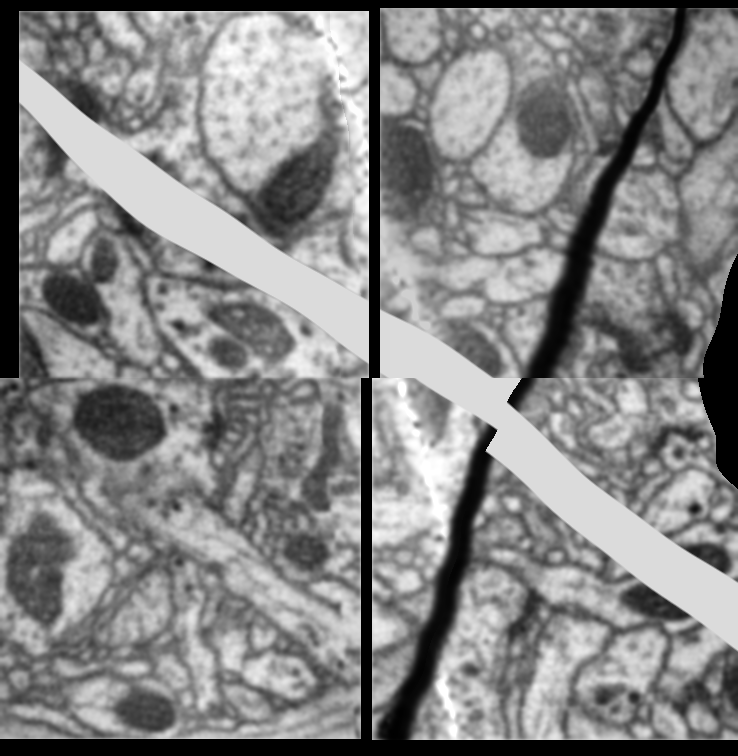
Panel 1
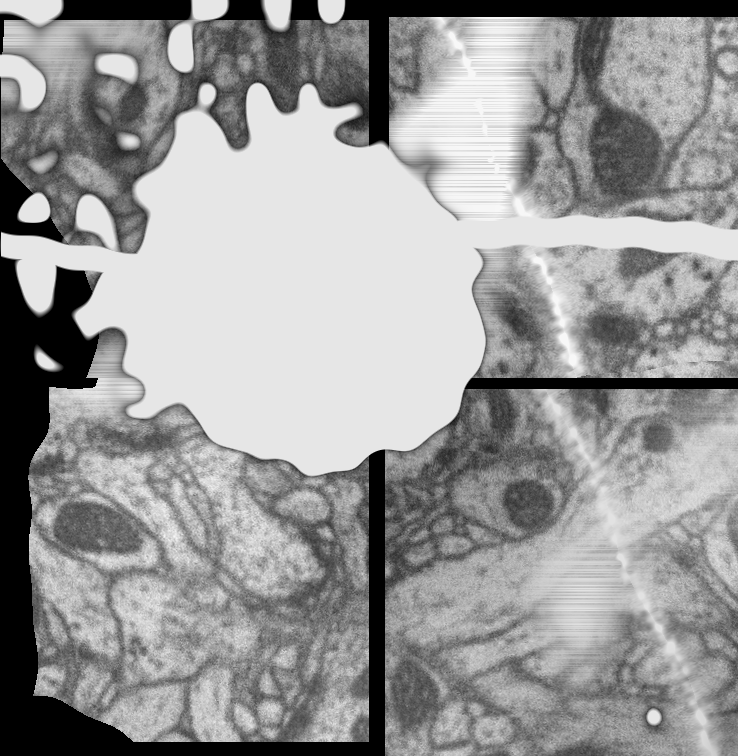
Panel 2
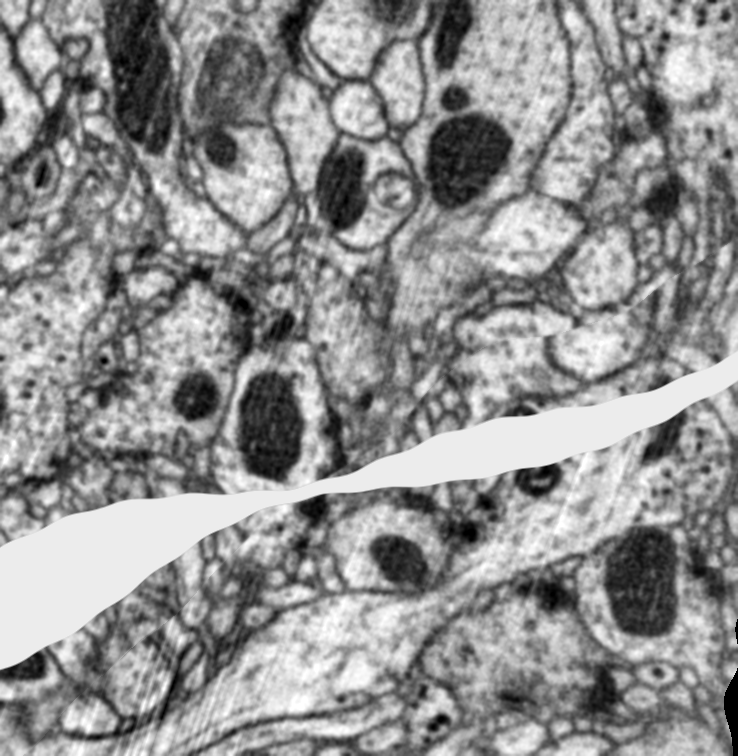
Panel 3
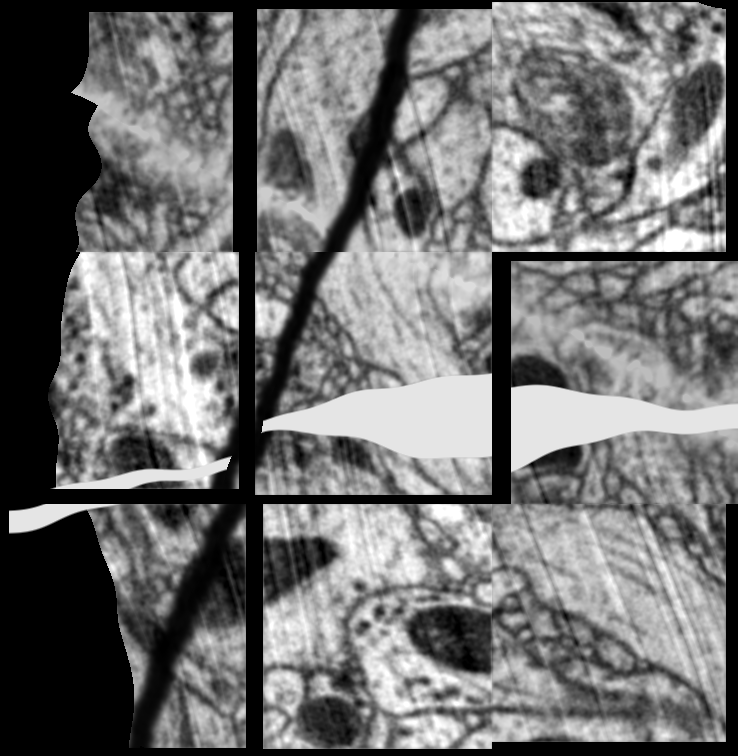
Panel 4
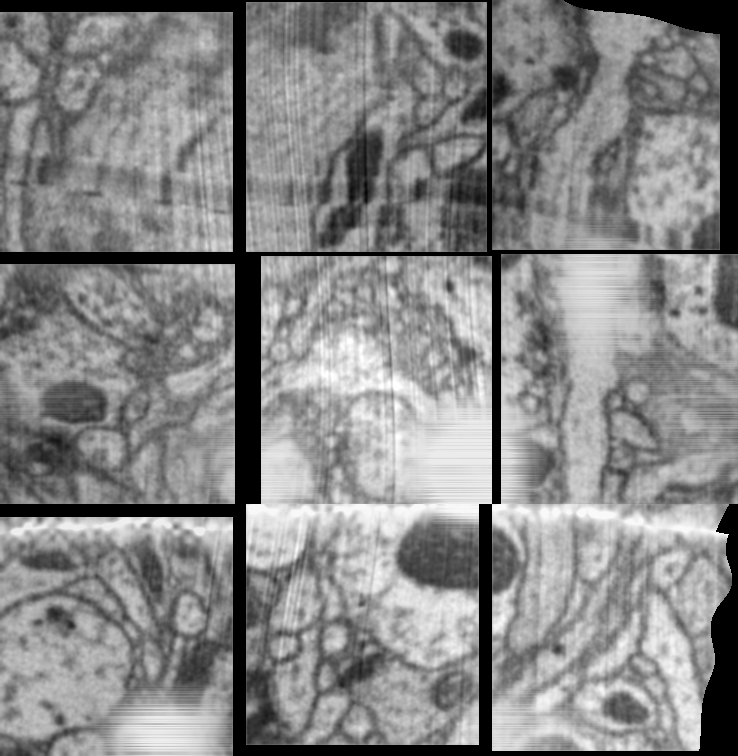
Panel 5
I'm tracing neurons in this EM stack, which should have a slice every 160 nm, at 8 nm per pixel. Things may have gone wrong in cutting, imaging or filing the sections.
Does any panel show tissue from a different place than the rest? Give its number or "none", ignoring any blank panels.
5

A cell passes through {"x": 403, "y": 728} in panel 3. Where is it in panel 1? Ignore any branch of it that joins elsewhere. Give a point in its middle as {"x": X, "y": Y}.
{"x": 250, "y": 705}

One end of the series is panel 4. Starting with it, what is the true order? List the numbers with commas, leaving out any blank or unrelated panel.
4, 3, 2, 1

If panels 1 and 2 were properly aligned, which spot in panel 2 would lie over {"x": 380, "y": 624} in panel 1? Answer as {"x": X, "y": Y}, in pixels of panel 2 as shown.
{"x": 452, "y": 592}

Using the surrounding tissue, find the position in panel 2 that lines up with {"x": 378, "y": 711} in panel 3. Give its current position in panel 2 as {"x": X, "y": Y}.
{"x": 506, "y": 653}

